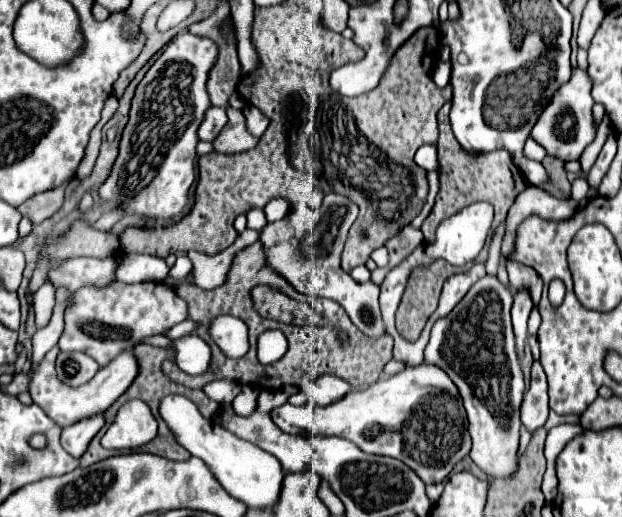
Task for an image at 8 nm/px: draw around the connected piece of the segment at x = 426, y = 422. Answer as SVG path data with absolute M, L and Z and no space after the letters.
M432 364L408 366L406 370L382 378L372 386L348 392L342 400L320 408L312 400L306 406L282 404L270 412L274 424L288 432L288 424L308 434L344 436L368 454L392 456L408 464L426 484L442 482L458 458L468 456L472 440L466 428L462 396L450 376Z

